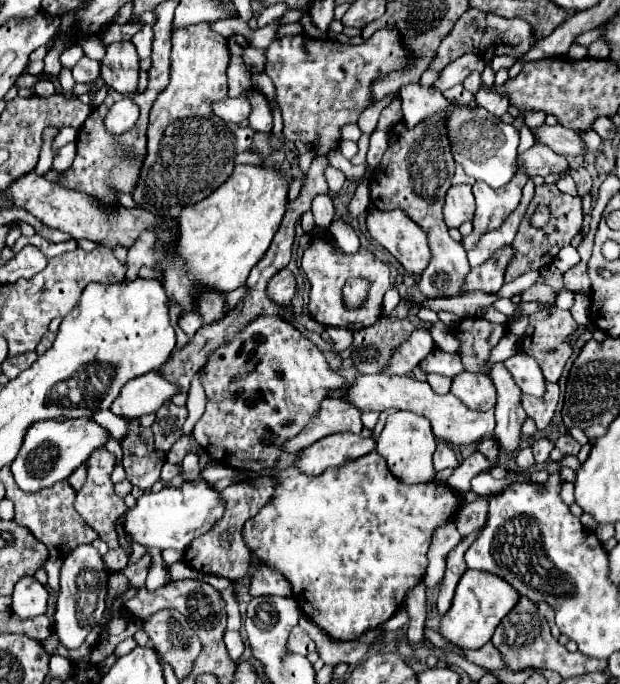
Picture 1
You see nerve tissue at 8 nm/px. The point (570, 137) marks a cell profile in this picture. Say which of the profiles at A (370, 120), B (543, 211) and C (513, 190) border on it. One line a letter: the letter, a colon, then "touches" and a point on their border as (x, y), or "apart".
A: apart
B: apart
C: apart

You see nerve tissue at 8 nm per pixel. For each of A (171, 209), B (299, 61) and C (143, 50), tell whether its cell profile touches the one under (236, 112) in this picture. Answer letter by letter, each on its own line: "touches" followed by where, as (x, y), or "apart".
A: touches (216, 113)
B: apart
C: apart

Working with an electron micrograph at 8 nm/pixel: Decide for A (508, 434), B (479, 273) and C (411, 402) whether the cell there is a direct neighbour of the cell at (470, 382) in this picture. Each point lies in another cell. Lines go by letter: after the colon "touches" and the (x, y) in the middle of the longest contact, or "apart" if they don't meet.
A: touches (494, 391)
B: apart
C: touches (467, 406)

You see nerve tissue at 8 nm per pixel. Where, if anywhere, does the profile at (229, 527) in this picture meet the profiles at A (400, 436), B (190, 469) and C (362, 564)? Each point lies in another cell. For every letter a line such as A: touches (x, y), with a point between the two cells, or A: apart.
A: apart
B: apart
C: touches (260, 509)

